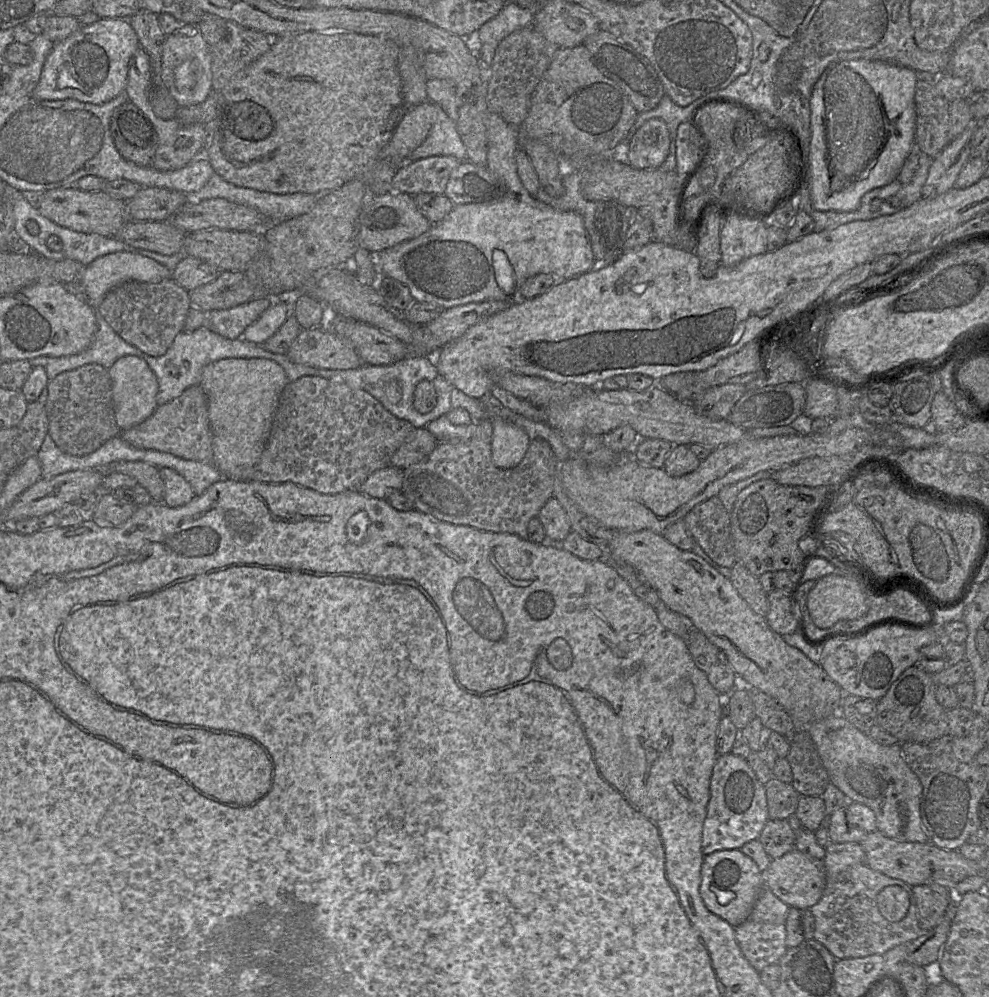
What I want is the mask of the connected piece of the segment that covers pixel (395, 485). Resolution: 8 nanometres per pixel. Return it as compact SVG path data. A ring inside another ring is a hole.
M388 466L370 474L357 488L375 498L386 499L393 491L400 491L403 484L403 469Z

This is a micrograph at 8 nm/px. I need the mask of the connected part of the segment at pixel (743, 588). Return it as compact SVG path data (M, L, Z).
M742 563L731 568L730 580L750 608L766 617L768 614L768 593L763 589L759 577L752 575Z

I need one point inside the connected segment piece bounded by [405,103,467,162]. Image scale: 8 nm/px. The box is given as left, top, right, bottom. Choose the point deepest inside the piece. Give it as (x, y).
(443, 139)

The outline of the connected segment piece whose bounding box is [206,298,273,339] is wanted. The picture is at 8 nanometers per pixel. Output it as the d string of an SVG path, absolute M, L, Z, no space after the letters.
M260 298L230 309L212 311L207 313L206 325L224 338L238 339L272 303L270 298Z

